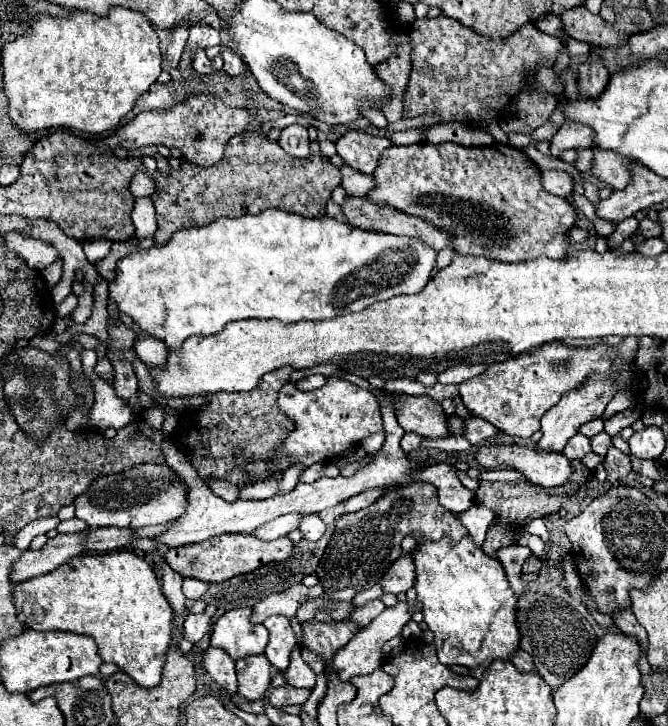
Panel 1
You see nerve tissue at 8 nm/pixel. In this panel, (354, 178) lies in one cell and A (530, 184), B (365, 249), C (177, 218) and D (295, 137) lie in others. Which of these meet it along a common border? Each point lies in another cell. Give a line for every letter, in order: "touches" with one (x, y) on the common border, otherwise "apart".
A: touches (373, 186)
B: apart
C: touches (340, 176)
D: apart

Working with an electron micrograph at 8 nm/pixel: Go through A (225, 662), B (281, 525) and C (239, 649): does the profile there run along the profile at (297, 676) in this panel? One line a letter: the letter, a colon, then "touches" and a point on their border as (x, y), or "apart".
A: apart
B: apart
C: apart

